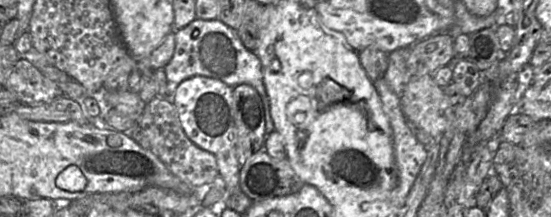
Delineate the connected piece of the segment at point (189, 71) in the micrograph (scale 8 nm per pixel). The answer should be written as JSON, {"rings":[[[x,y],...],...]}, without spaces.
{"rings":[[[196,18],[186,27],[175,32],[175,49],[172,59],[165,66],[165,73],[167,90],[171,98],[181,82],[194,76],[218,79],[230,87],[239,84],[251,85],[257,90],[263,103],[266,137],[275,130],[259,57],[254,51],[243,45],[235,29],[227,26],[219,19],[201,20]]]}

